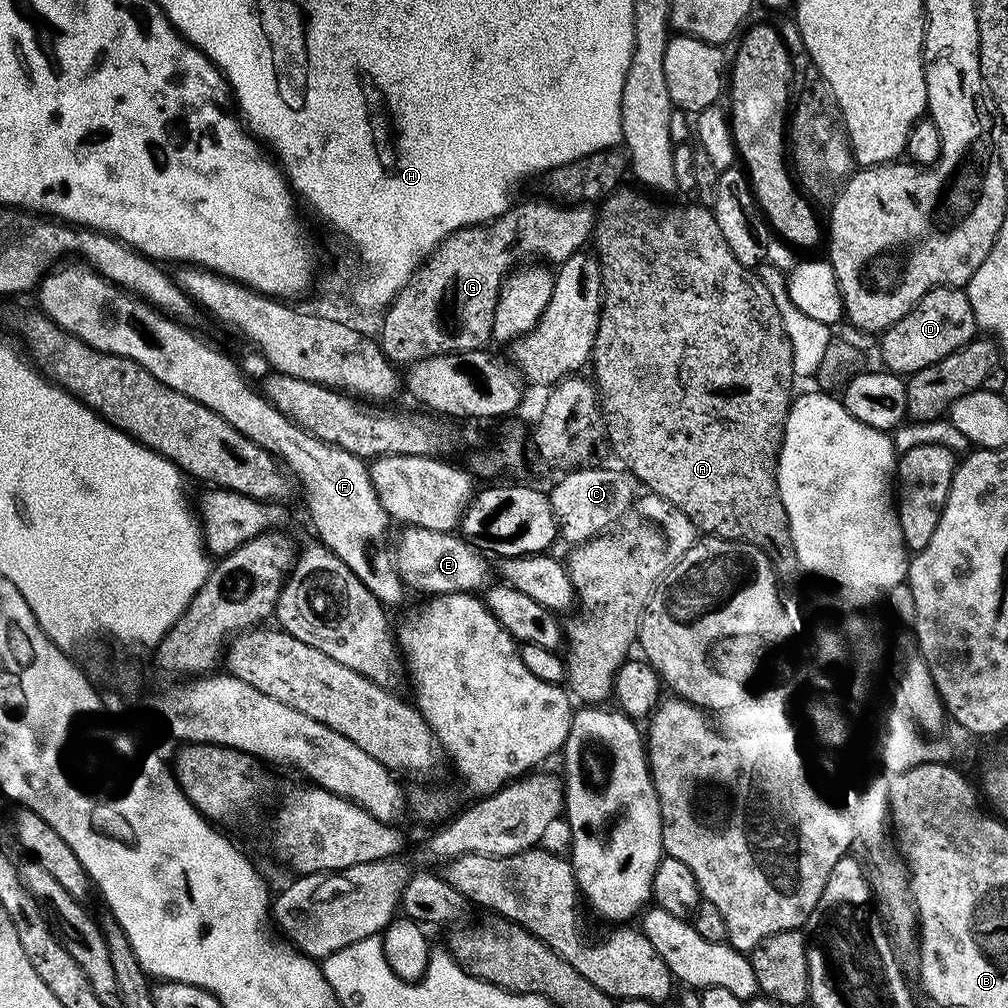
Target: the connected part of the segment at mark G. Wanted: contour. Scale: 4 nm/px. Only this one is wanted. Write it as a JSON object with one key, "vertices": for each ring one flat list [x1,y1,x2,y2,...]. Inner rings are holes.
{"vertices":[[551,199,545,200,528,200,525,204,519,202,513,203,507,212,504,212,496,220,490,220,487,224,472,224,469,228,459,228,454,234,447,236,440,245,438,245,431,254,416,269,415,276,409,280,407,286,396,296,396,299,388,305,383,313,384,325,380,328,380,336,378,335,378,343,380,349,386,354,386,358,391,360,397,366,407,366,426,359,427,356,441,356,442,354,450,354,451,352,478,352,485,347,484,343,492,340,492,327,494,326,494,310,498,306,498,298,500,297,500,287,504,285,504,278,509,272,513,271,517,266,523,265,525,262,547,262,552,266,563,264,566,258,570,258,575,252,581,251,585,247,584,244,589,243,590,237,594,232,594,212,587,204,573,204,565,206,560,202,553,202]]}

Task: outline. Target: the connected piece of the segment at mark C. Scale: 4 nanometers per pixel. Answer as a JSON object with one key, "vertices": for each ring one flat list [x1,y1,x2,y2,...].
{"vertices":[[588,467,567,471,565,477,548,492,557,535,570,546,583,544,593,536,609,531,627,515,638,494,638,482,631,472,622,468]]}

